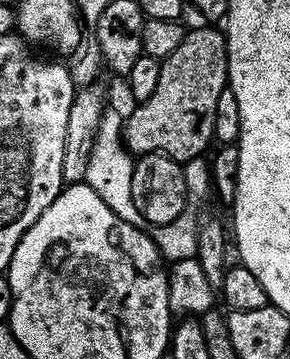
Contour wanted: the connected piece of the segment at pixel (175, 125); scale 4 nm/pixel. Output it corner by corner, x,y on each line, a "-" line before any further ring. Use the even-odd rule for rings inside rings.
216,26
204,27
208,28
185,31
182,46
178,46
178,50
174,50
174,54
170,54
161,63
158,87
154,89
154,94
139,101
135,105
136,109
127,113
122,139
129,153
160,152
179,162
192,162
203,157
200,155
207,150
208,143
213,143
214,110
222,90
228,87
228,41
225,33
221,29
219,32

